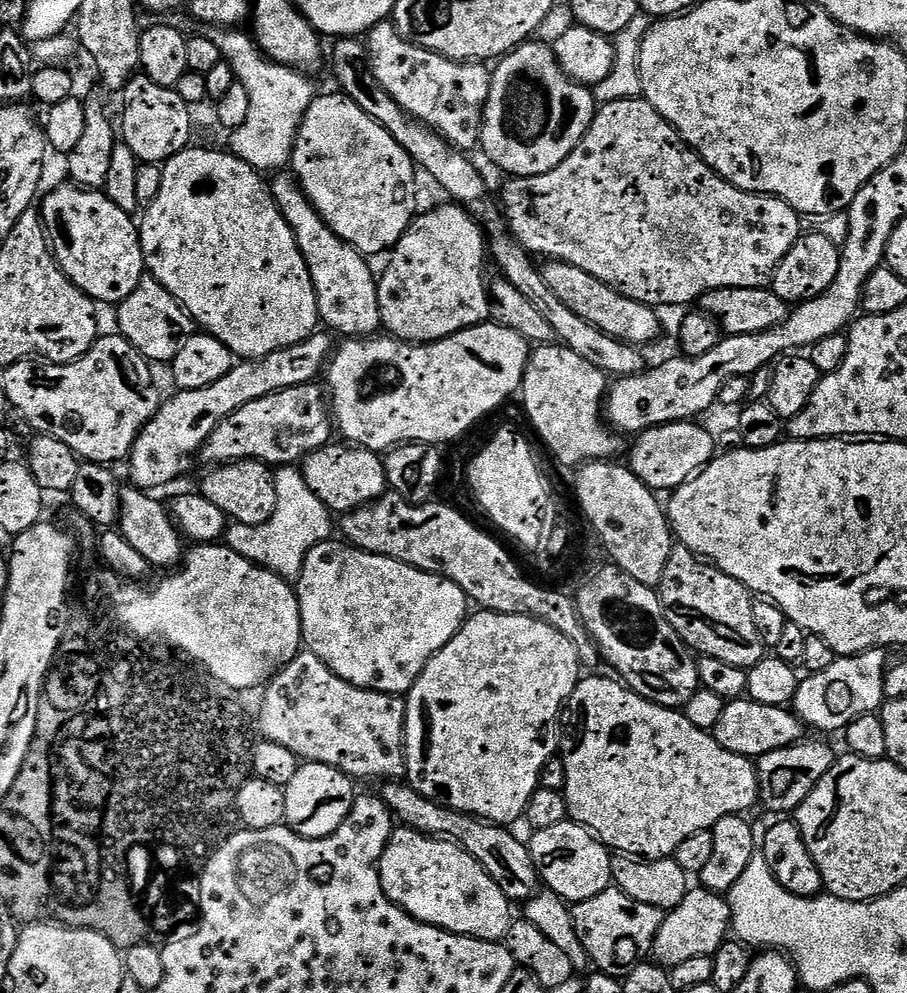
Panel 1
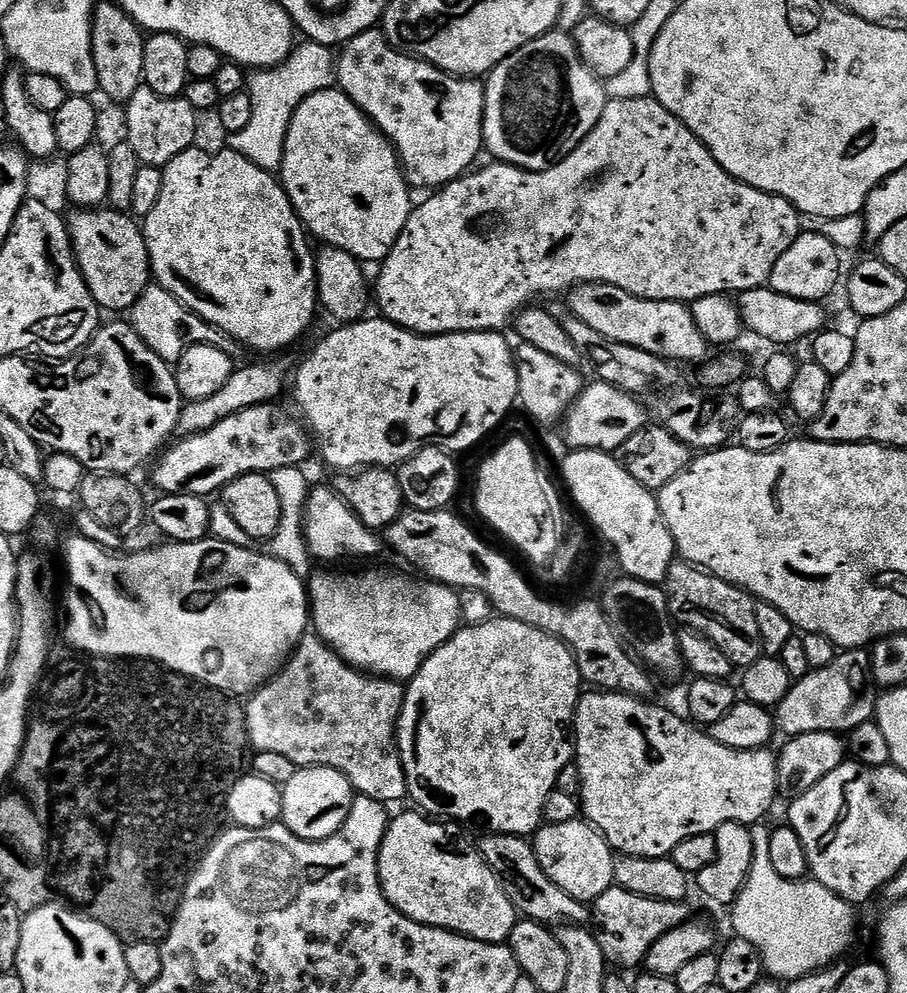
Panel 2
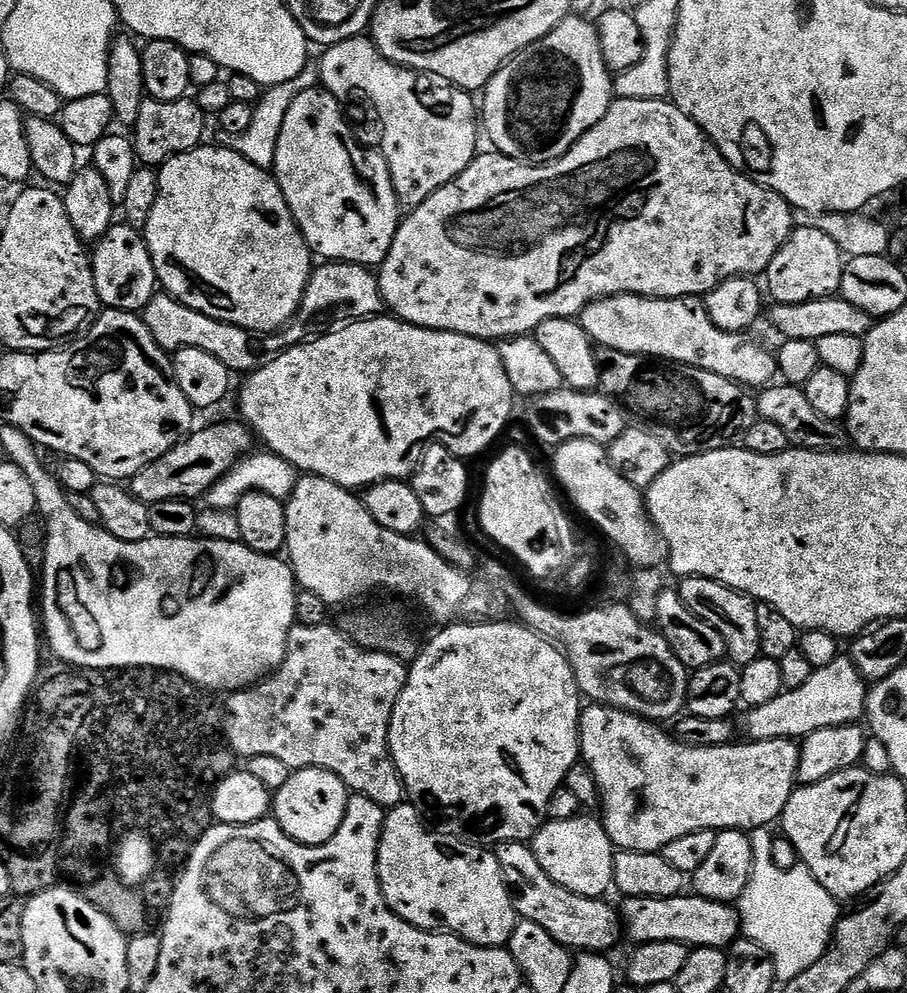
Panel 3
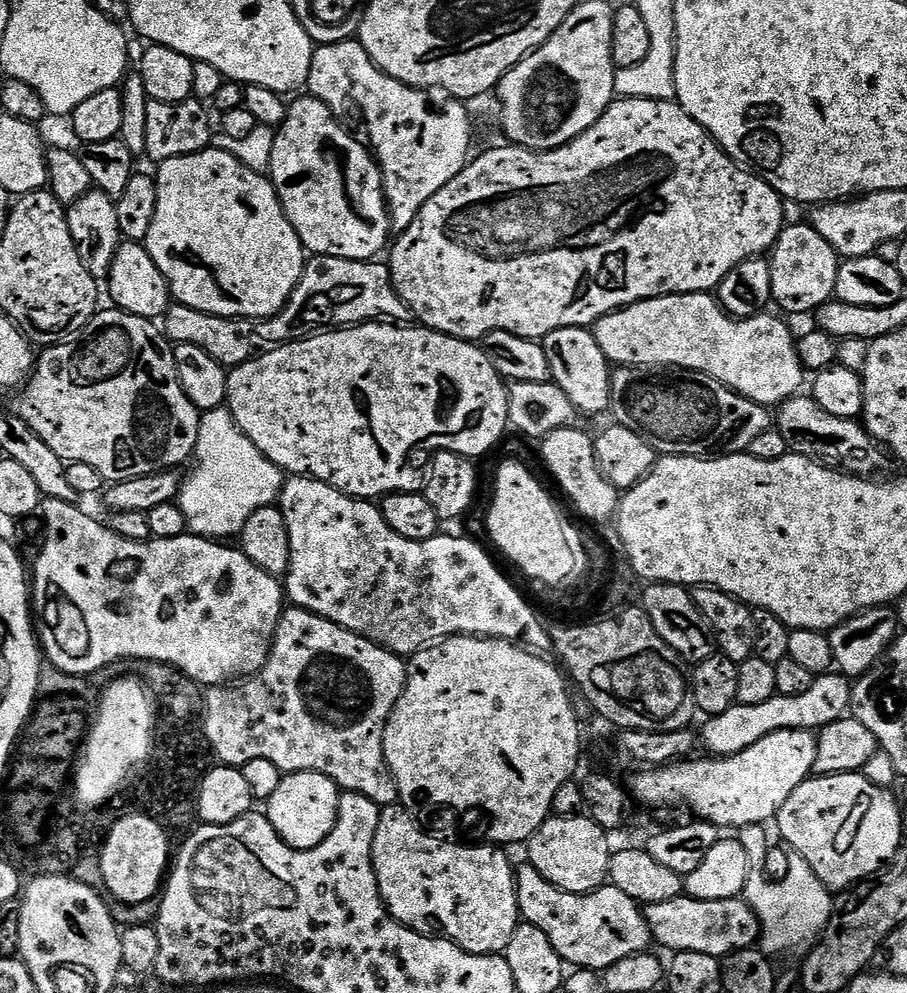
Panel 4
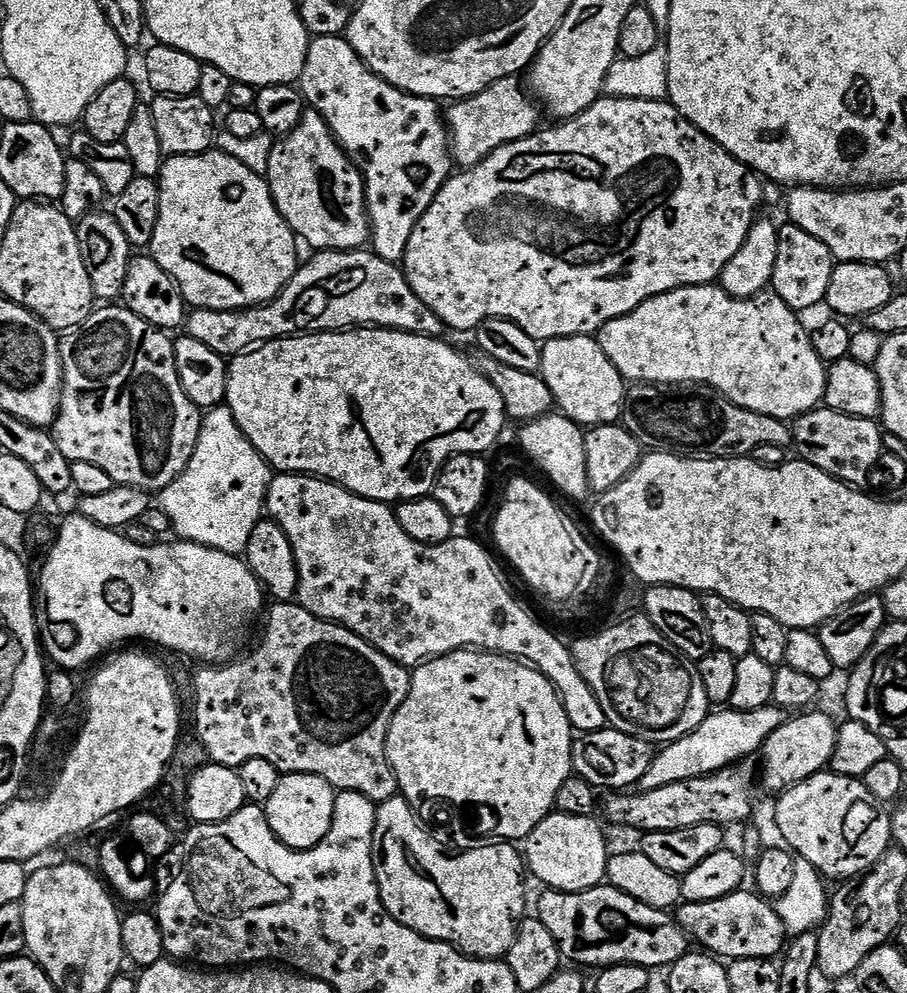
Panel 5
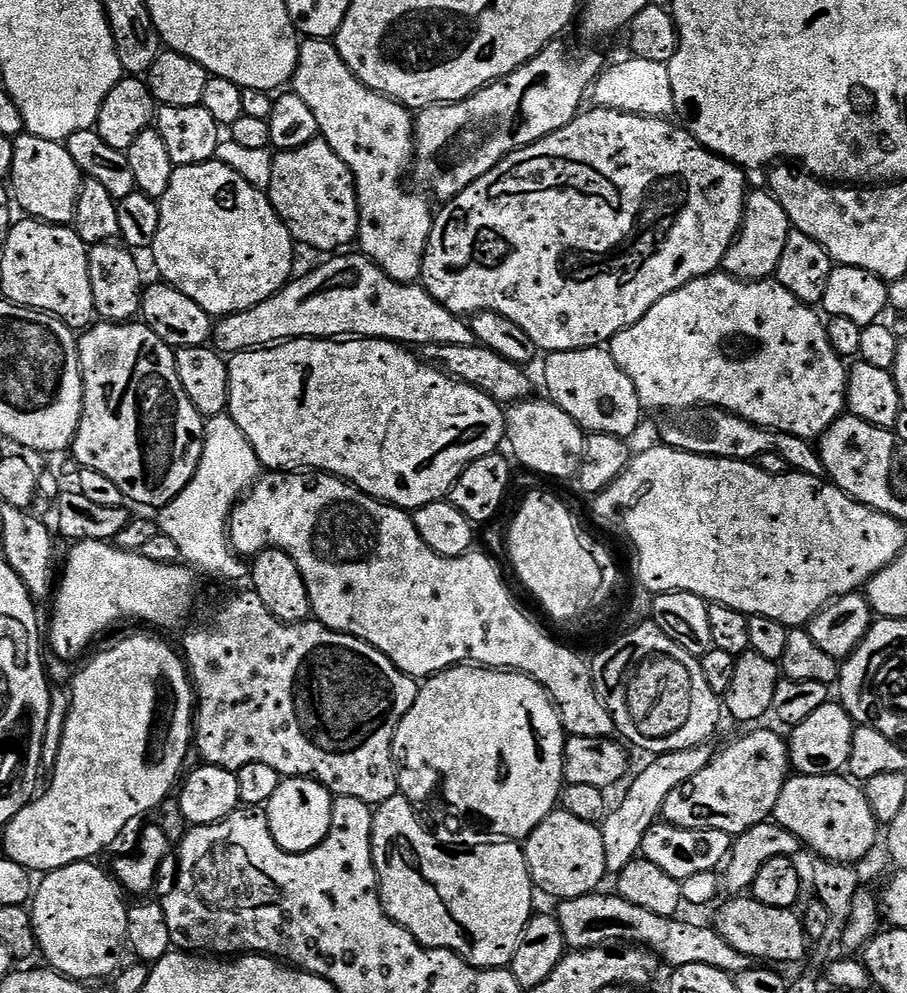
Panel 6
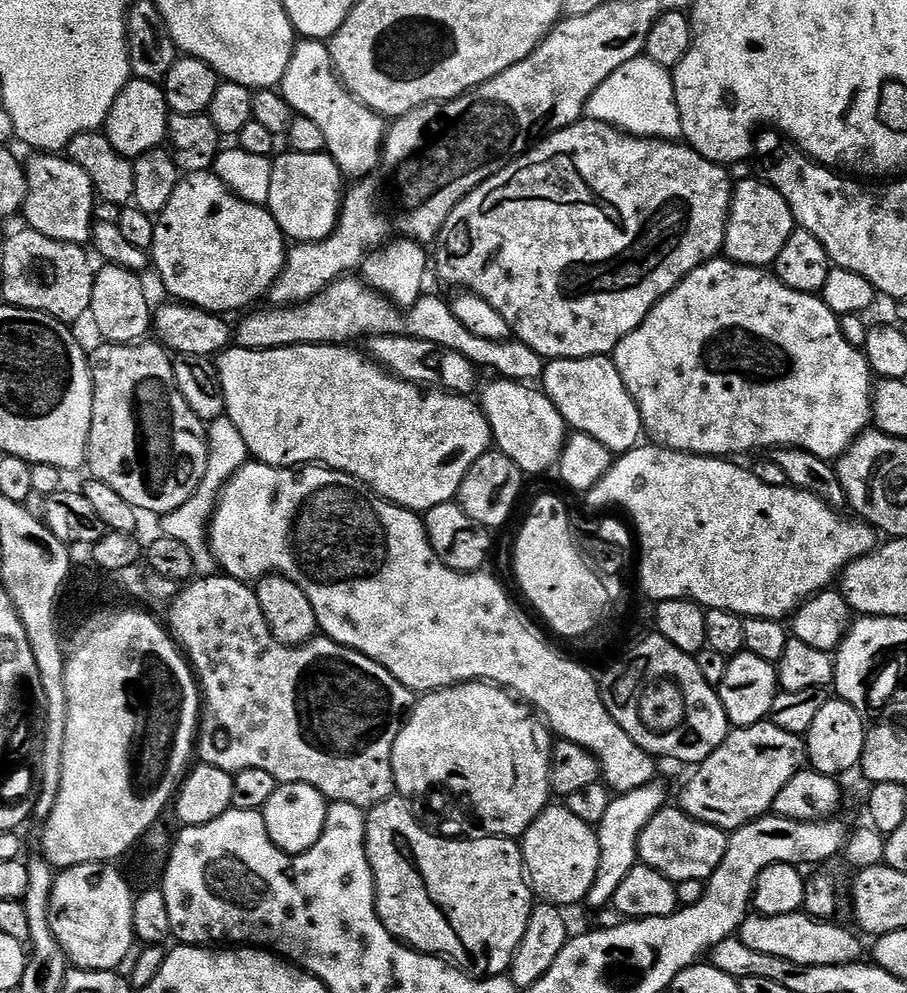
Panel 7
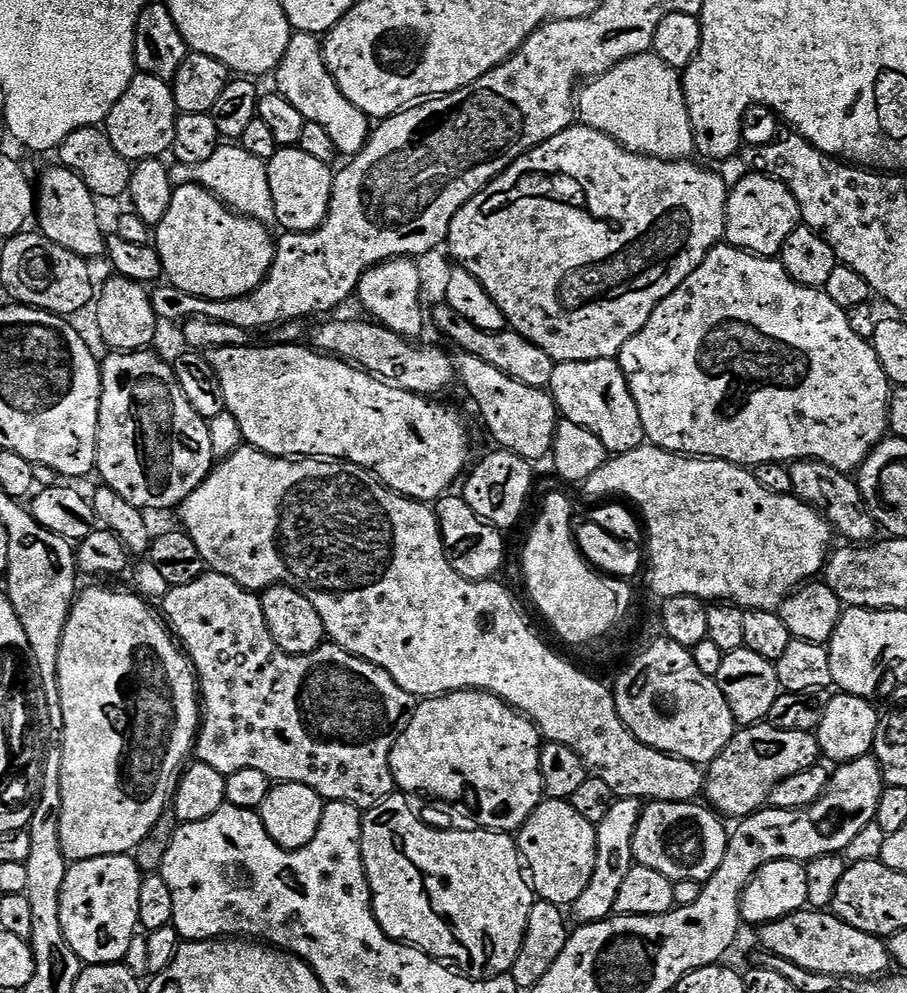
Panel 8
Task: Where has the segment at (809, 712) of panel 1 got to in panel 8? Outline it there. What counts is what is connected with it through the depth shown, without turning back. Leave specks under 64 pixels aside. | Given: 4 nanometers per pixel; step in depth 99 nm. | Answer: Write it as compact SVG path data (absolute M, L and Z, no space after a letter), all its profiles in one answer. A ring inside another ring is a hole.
M617 799L613 803L610 814L602 818L600 824L595 825L596 829L596 861L594 862L594 874L590 878L590 886L582 890L582 898L571 905L570 912L577 916L580 924L594 924L597 920L606 920L613 915L618 890L626 874L634 867L632 855L632 839L634 830L640 821L642 811L641 801Z

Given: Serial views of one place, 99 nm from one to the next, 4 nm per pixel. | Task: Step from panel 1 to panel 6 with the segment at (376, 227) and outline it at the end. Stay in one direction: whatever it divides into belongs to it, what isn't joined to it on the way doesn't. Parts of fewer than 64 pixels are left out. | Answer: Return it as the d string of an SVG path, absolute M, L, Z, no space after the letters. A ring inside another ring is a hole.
M322 138L314 139L298 150L277 151L272 158L270 186L266 191L274 210L290 230L293 241L300 243L301 240L308 248L317 248L320 252L328 252L324 254L332 254L337 250L347 249L344 247L359 237L360 211L352 172L346 166L346 162L342 162L342 158L338 158L338 154L334 154L332 147Z

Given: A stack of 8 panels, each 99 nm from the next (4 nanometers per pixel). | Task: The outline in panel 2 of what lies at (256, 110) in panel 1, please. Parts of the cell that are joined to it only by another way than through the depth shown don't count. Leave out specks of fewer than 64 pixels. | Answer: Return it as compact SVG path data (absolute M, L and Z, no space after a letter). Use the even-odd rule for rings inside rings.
M313 40L303 43L297 43L293 47L291 54L278 66L253 71L247 77L246 91L250 98L250 123L243 130L233 132L227 137L227 147L231 151L242 154L247 160L254 162L254 166L273 174L279 173L282 166L286 134L290 130L290 122L294 118L294 110L298 110L298 106L302 106L302 102L306 102L306 98L310 98L310 94L318 94L336 84L337 57L334 55L333 49L327 44L319 44Z

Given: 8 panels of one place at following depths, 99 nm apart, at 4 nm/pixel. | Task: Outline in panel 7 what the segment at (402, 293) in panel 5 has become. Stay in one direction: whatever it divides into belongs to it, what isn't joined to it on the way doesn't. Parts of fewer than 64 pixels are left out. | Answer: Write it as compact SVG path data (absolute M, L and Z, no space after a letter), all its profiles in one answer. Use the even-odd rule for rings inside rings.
M349 274L300 304L268 306L265 312L249 311L249 316L240 325L235 325L234 340L241 348L261 352L291 344L347 345L356 342L352 340L359 336L409 336L422 338L426 342L438 342L438 346L470 358L481 369L496 368L495 375L505 380L536 382L543 377L546 361L533 348L515 338L491 340L470 334L470 330L466 330L466 326L454 318L452 305L447 299L439 300L436 296L428 295L421 295L415 304L403 308L364 283L363 279Z

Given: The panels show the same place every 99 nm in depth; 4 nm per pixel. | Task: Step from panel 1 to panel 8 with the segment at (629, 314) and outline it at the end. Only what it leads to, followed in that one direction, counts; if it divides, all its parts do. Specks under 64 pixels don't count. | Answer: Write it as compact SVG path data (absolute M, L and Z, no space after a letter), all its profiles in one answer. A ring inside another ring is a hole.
M727 242L717 243L716 247L711 248L704 255L702 263L682 282L682 286L678 286L674 294L670 294L656 307L646 326L642 326L642 330L638 330L638 334L634 334L634 338L630 338L626 346L622 346L618 363L630 386L630 394L638 406L647 443L681 456L725 460L741 466L817 460L834 470L852 474L889 431L890 382L871 343L854 334L854 326L850 326L848 321L848 312L840 308L838 302L831 300L823 290L795 284L786 274L779 259L753 256L751 252L743 252Z

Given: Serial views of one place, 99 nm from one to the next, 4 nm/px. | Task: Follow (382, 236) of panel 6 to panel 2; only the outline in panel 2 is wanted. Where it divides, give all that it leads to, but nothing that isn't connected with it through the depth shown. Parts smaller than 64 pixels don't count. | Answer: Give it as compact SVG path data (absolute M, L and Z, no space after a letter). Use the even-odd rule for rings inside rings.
M379 27L358 34L343 45L341 52L344 53L339 53L336 61L336 84L395 148L404 178L413 189L439 189L465 175L477 163L484 148L484 84L479 79L452 76L425 60L398 51Z

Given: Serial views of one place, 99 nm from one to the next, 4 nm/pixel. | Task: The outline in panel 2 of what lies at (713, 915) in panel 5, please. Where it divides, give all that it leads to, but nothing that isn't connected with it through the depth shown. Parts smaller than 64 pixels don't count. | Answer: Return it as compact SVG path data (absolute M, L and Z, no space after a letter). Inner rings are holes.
M613 886L605 890L599 898L591 901L590 920L594 925L598 946L602 946L602 954L607 958L609 965L616 967L617 964L620 967L617 969L628 970L624 968L636 968L639 964L641 967L647 961L650 946L654 946L654 942L658 942L658 938L662 938L662 934L670 934L670 930L682 926L689 920L688 906L684 902L662 902L654 898L630 894L630 890Z

